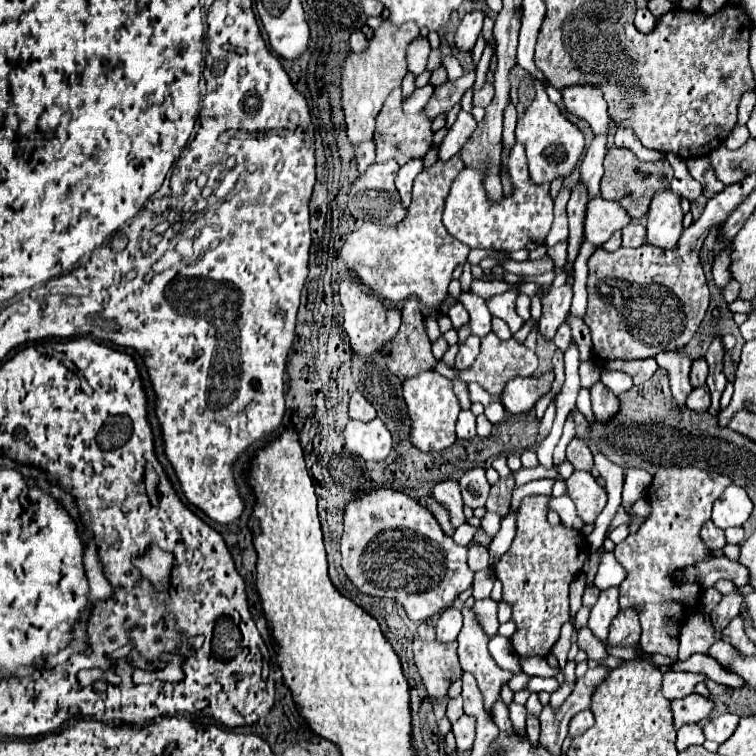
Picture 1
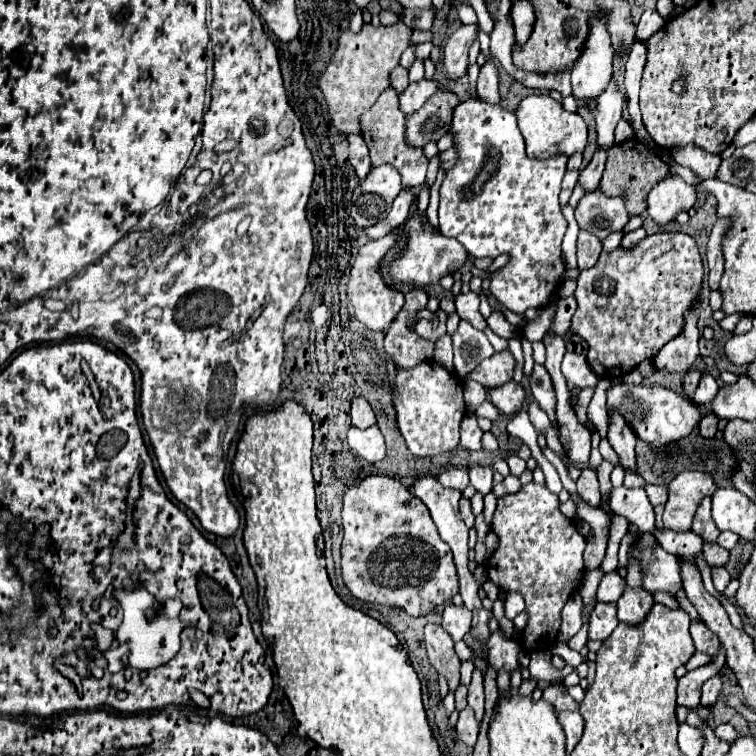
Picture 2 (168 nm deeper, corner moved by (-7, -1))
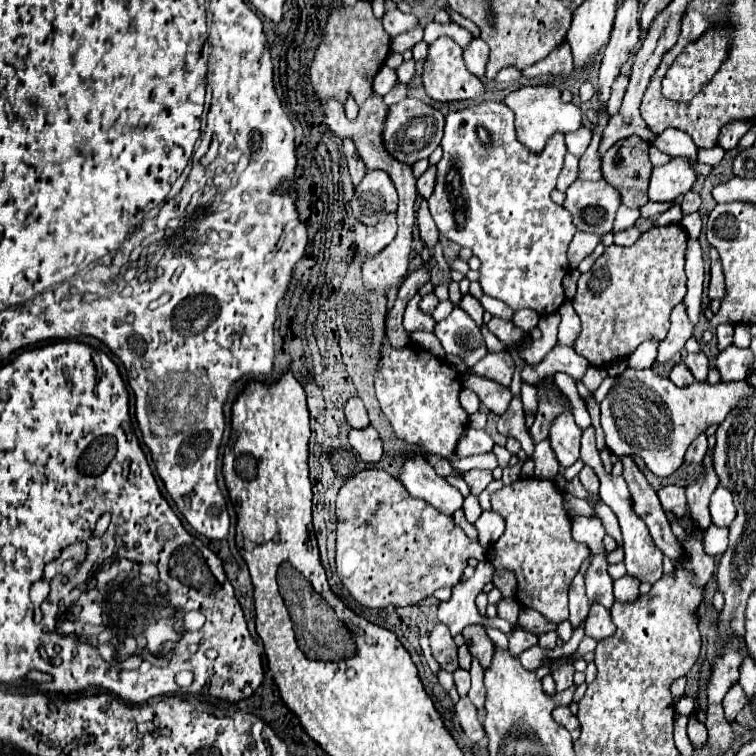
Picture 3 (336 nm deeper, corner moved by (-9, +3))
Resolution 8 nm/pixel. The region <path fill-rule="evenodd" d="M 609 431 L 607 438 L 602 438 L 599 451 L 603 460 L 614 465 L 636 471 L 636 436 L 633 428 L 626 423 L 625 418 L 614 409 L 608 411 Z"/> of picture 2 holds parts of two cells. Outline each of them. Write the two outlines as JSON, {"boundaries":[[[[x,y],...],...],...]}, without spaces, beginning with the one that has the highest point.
{"boundaries":[[[[614,409],[608,411],[609,431],[607,432],[607,440],[615,450],[620,459],[620,464],[624,469],[636,471],[636,436],[633,428],[626,423],[625,418]]],[[[602,438],[600,442],[601,443],[599,451],[601,452],[603,460],[610,462],[614,465],[614,467],[621,467],[622,465],[620,464],[620,459],[616,454],[615,450],[613,450],[613,447],[611,447],[611,444],[607,440],[607,438]]]]}

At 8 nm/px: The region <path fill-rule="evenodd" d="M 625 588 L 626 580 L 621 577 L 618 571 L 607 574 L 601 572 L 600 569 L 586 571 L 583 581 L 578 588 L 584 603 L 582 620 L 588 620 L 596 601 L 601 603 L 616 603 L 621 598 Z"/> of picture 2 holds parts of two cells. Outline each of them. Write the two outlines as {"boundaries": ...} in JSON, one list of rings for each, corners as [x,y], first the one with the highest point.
{"boundaries":[[[[600,569],[594,571],[586,571],[583,577],[583,581],[578,588],[579,594],[583,600],[582,620],[587,621],[590,617],[590,612],[596,604],[596,591],[598,584],[604,572]]],[[[618,571],[604,574],[596,591],[596,601],[601,603],[617,602],[621,598],[626,588],[626,580],[624,580]]]]}

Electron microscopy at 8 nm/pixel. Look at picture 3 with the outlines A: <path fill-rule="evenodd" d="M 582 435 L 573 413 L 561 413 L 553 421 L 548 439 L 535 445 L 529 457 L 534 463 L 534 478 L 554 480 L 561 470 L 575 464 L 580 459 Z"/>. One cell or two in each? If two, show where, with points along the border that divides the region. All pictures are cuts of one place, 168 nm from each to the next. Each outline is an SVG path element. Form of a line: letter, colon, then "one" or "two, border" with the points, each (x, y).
A: two, border (548, 438), (550, 449), (561, 469)

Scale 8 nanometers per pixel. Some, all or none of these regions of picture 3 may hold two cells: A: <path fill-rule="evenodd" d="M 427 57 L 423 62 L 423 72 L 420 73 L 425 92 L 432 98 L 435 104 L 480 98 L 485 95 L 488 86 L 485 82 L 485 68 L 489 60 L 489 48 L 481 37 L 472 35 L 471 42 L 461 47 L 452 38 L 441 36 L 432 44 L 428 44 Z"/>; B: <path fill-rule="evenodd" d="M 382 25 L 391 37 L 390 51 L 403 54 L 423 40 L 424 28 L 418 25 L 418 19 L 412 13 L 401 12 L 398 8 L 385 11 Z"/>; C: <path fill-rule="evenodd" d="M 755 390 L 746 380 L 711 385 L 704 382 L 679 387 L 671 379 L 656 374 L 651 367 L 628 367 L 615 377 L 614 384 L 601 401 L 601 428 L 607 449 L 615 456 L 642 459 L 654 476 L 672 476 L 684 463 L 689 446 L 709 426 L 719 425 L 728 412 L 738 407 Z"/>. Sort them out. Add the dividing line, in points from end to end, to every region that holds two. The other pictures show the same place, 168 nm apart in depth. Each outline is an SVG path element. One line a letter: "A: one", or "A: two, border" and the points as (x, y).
A: two, border (462, 47), (461, 56), (464, 64), (473, 73), (484, 79)
B: two, border (418, 25), (404, 31), (391, 38)
C: one

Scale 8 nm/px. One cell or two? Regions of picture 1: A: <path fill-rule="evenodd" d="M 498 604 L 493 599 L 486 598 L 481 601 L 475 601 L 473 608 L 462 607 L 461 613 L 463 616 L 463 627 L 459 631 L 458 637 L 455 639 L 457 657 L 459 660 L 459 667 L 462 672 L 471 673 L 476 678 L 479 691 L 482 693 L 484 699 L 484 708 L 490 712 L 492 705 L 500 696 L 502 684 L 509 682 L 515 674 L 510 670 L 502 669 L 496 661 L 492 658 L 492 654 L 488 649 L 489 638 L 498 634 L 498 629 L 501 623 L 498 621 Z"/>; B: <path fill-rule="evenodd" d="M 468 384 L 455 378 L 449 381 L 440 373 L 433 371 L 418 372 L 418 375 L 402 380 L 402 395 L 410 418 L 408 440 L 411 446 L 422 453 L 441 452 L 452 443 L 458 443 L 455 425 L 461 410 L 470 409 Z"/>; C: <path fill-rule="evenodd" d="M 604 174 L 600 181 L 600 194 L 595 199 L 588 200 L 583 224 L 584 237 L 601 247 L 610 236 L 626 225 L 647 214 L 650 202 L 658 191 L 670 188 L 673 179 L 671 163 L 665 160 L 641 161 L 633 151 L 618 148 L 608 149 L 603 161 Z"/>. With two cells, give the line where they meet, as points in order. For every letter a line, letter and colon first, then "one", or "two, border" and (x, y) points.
A: two, border (473, 608), (478, 622), (488, 638)
B: two, border (451, 381), (451, 390), (457, 398), (461, 409)
C: two, border (598, 196), (608, 200), (615, 200), (634, 220)

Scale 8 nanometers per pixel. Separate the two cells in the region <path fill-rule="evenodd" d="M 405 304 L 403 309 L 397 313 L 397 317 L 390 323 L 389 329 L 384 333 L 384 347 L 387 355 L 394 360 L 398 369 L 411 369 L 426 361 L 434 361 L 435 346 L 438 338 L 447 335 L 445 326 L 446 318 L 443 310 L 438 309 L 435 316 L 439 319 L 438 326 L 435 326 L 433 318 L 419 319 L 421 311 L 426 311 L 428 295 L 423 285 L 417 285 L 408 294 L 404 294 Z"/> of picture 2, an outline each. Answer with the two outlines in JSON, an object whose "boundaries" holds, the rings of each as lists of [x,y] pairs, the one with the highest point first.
{"boundaries":[[[[423,285],[404,294],[405,304],[384,333],[384,347],[398,369],[411,369],[426,361],[434,361],[435,346],[416,334],[421,311],[426,311],[428,295]]],[[[441,309],[436,311],[435,316],[439,318],[438,326],[435,326],[433,318],[429,317],[428,319],[419,319],[415,327],[416,334],[422,336],[422,338],[430,340],[430,342],[437,342],[438,338],[447,335],[447,327],[445,326],[445,321],[448,316],[445,315],[445,312],[443,312]]]]}

